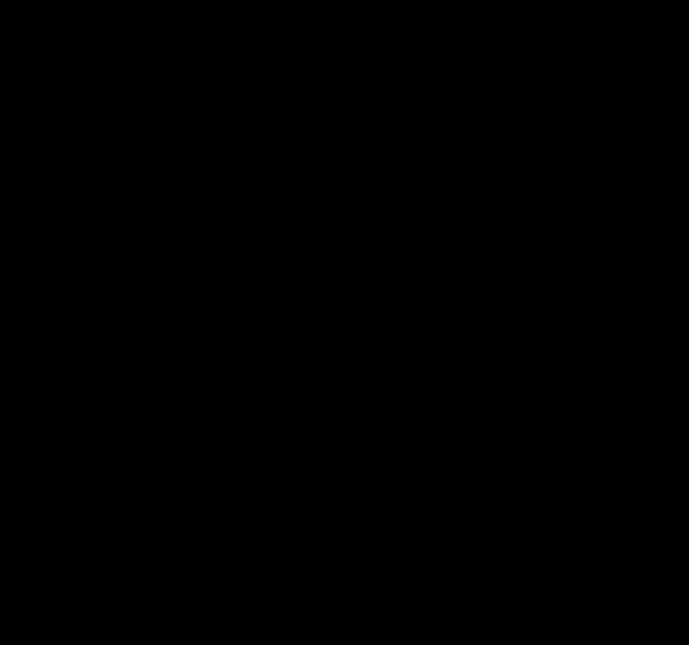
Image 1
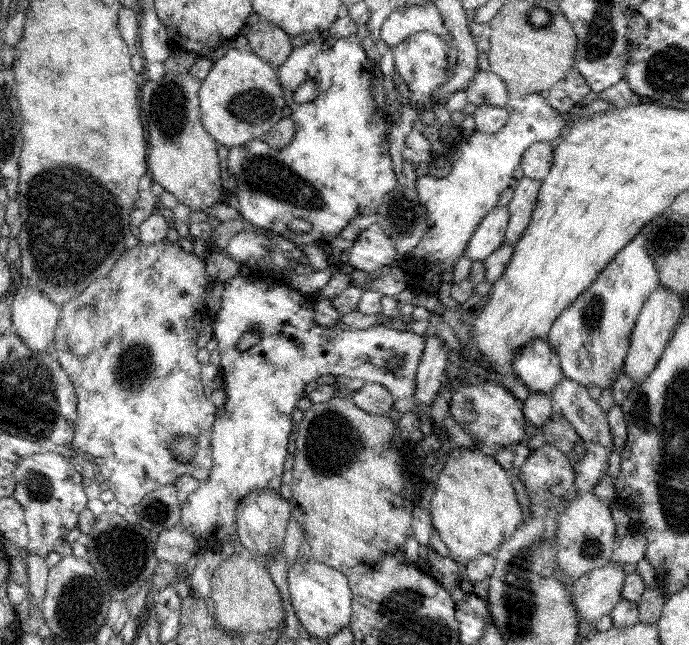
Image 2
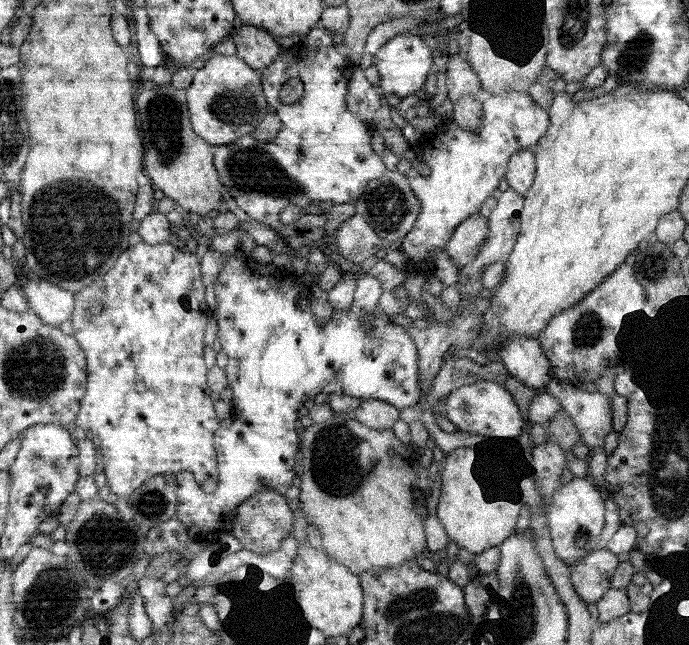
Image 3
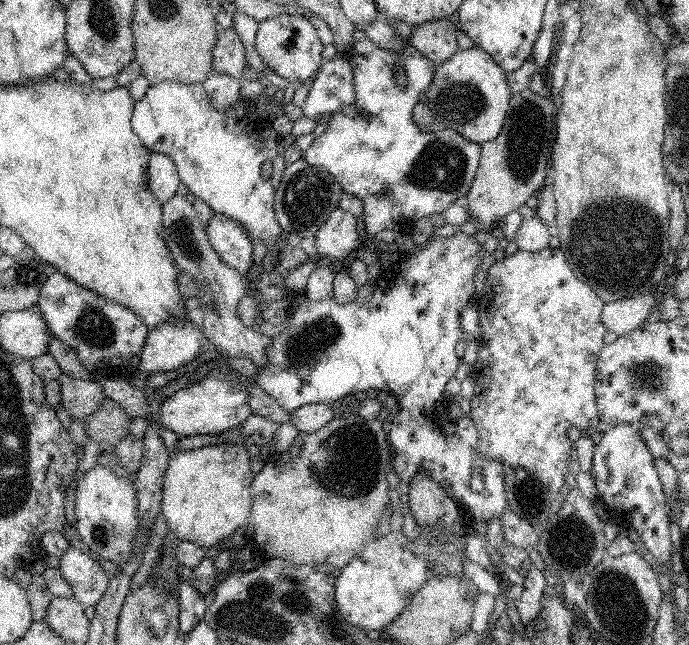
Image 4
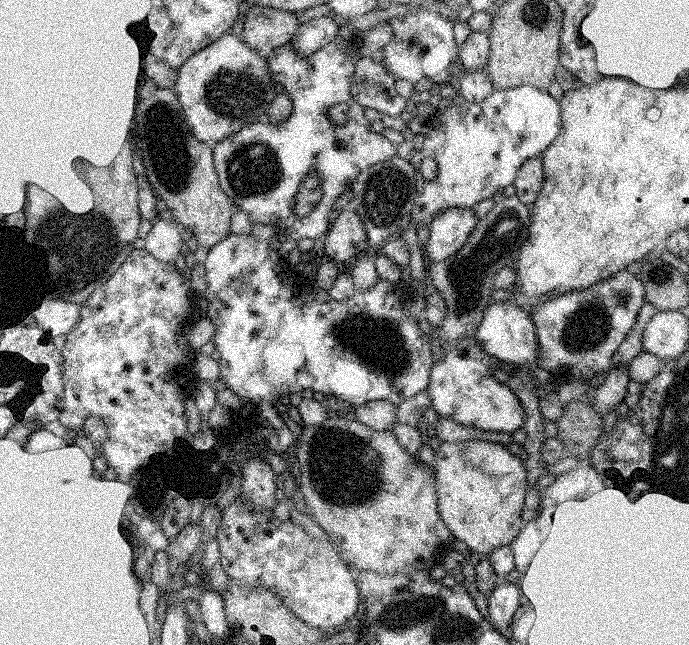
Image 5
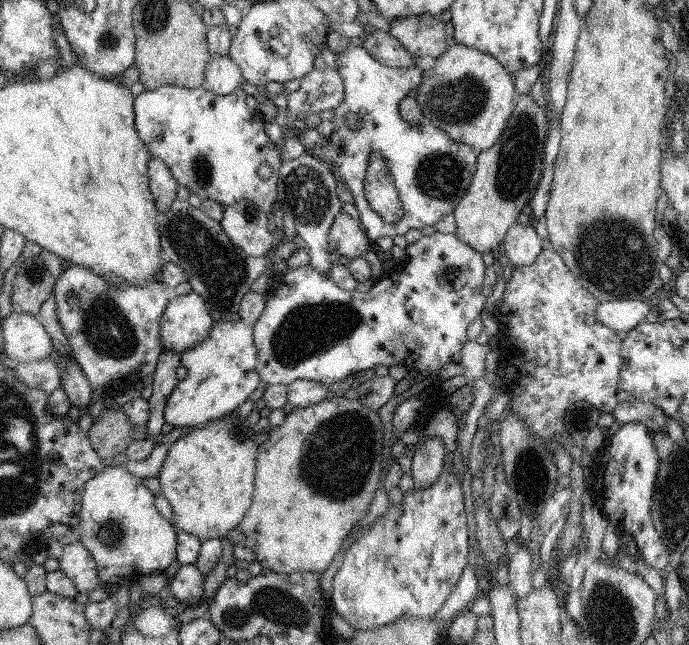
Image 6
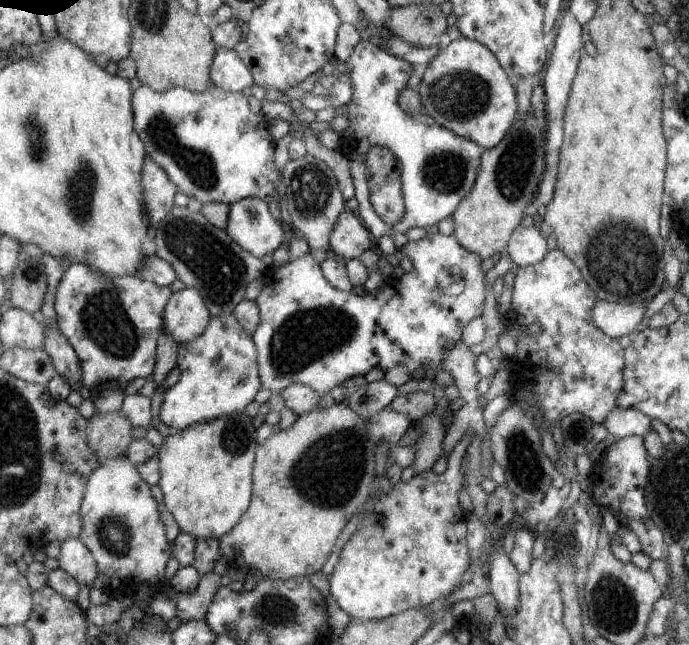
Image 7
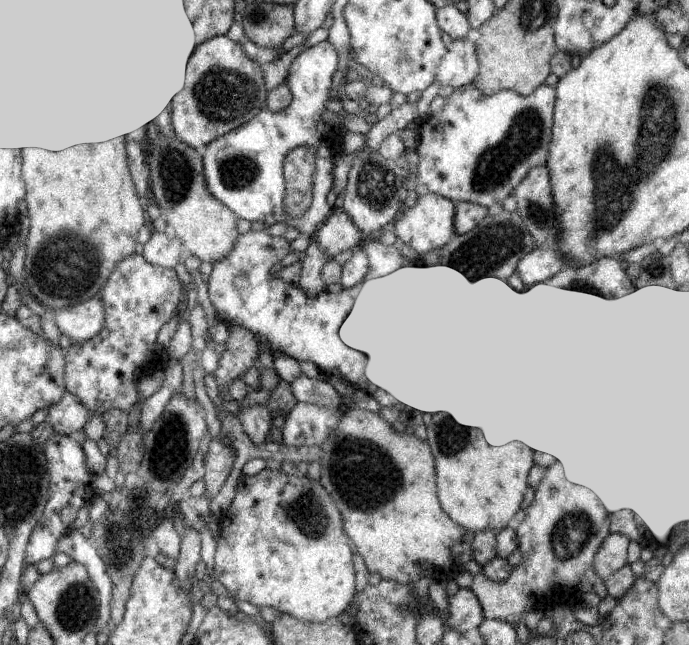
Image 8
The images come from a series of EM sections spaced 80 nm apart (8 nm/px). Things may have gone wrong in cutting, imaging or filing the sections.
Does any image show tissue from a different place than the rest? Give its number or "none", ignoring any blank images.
none

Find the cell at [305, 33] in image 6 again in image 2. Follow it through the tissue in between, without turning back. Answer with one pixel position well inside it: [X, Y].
[420, 61]

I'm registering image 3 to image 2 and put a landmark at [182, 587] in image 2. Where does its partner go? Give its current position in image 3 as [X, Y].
[169, 587]

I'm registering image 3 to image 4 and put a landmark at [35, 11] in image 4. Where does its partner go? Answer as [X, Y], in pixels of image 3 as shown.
[641, 8]

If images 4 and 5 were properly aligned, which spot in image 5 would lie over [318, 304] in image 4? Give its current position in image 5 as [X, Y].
[366, 304]

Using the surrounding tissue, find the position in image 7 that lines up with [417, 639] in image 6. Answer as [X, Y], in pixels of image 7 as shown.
[420, 626]

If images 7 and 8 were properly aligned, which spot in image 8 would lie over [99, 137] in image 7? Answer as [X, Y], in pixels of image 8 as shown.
[589, 137]

